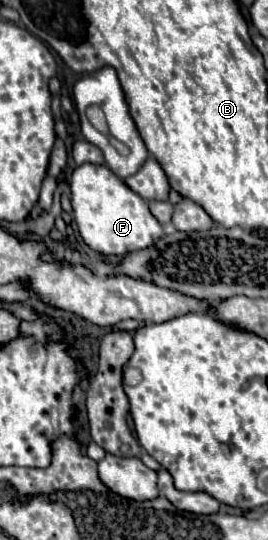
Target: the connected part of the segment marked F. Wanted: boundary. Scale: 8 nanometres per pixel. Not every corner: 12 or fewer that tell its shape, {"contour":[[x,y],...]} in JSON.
{"contour":[[103,164],[69,178],[85,244],[105,256],[151,246],[163,226]]}

